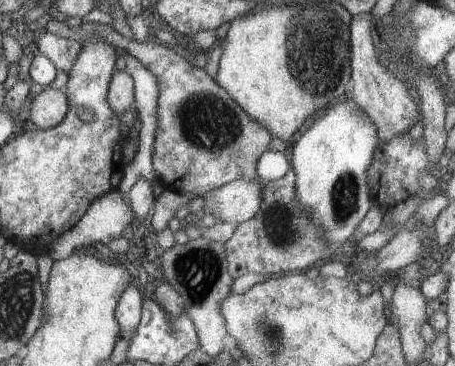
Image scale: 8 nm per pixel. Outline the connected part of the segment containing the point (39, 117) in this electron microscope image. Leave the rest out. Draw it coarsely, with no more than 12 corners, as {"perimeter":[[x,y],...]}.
{"perimeter":[[63,89],[34,93],[27,114],[41,131],[65,117]]}

